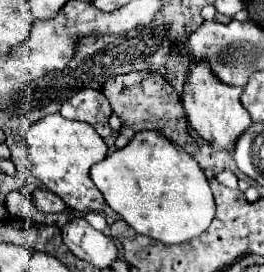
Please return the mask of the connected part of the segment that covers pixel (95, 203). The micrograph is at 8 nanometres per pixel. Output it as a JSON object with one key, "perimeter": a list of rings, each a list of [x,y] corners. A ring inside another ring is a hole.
{"perimeter":[[[49,114],[35,122],[29,128],[29,134],[25,136],[27,154],[31,158],[31,172],[33,176],[51,192],[55,192],[67,208],[79,210],[79,212],[101,212],[114,220],[121,217],[115,213],[105,202],[97,186],[89,178],[89,170],[93,164],[101,162],[107,156],[107,144],[89,124],[67,120],[61,114]]]}

